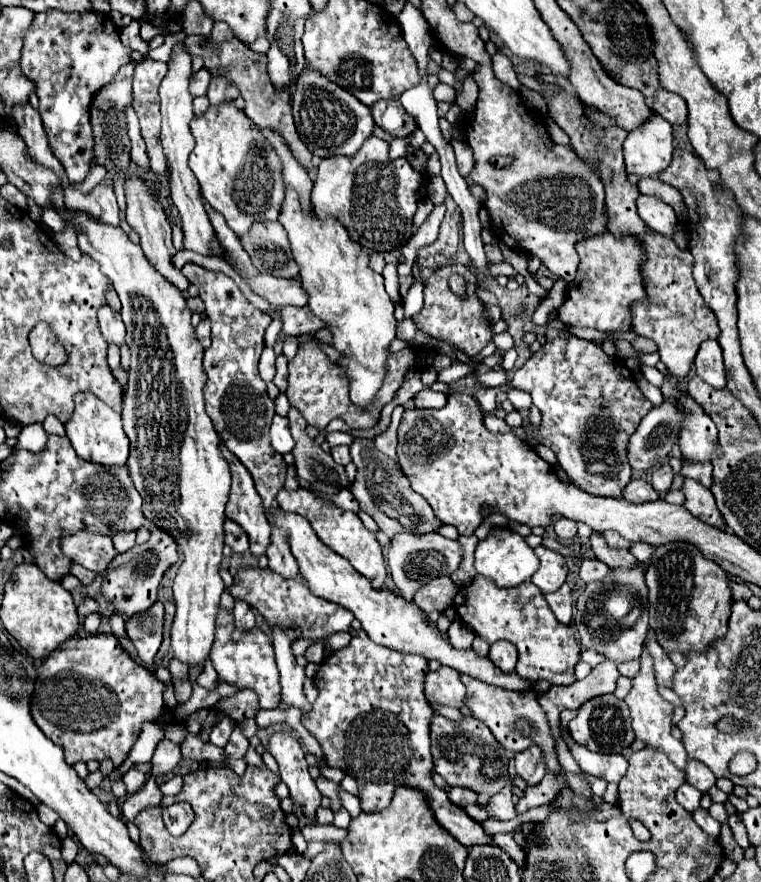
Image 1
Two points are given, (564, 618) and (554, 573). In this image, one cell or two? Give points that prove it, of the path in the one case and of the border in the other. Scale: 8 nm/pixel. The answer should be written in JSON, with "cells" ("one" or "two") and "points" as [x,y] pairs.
{"cells":"two","points":[[545,595],[551,592],[556,592],[564,583],[566,583]]}

